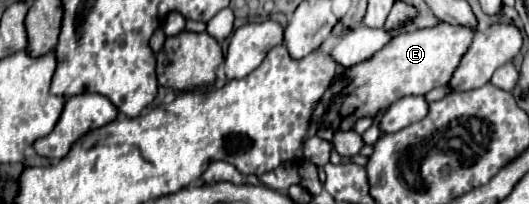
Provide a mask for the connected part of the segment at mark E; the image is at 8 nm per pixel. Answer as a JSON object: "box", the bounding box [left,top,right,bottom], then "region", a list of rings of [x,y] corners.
{"box":[318,23,474,131],"region":[[[440,23],[430,29],[418,29],[414,33],[394,37],[370,59],[346,67],[344,71],[340,71],[340,75],[332,79],[332,83],[336,83],[342,77],[348,83],[342,87],[338,95],[334,95],[318,127],[326,127],[332,131],[348,131],[354,129],[358,119],[376,117],[402,97],[426,95],[430,89],[446,85],[452,77],[452,71],[458,67],[464,51],[468,51],[472,35],[474,31],[468,27]]]}

